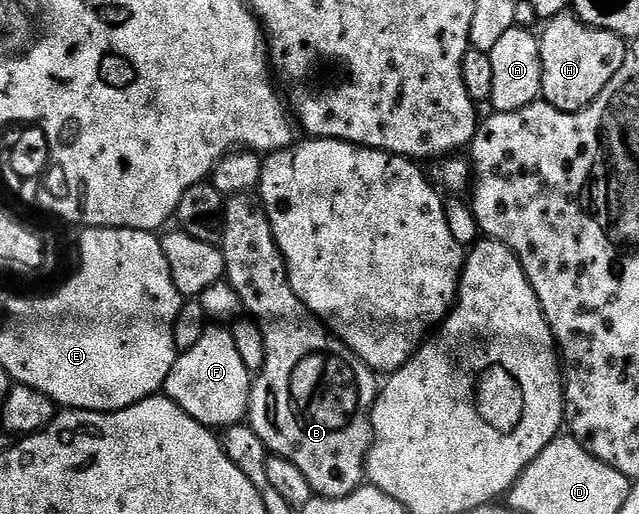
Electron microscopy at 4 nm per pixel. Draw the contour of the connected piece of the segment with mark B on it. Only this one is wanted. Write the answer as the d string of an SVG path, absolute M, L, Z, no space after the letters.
M255 193L233 194L225 201L224 240L222 249L224 252L224 278L234 288L234 292L238 292L238 296L242 300L245 311L250 315L252 321L258 324L258 328L262 328L262 340L266 344L266 360L264 361L264 366L260 369L260 373L255 375L252 383L252 399L248 405L247 421L250 423L252 430L258 432L258 440L262 440L262 444L266 444L269 455L290 460L302 471L302 476L306 476L306 480L310 480L310 488L312 489L313 495L322 498L350 496L357 488L365 485L366 482L368 453L372 447L372 405L376 403L376 395L378 393L377 375L353 352L353 350L346 348L346 344L342 344L342 340L335 338L333 334L308 311L306 304L302 304L302 300L298 300L298 296L294 296L294 288L290 288L290 280L286 272L284 257L278 248L278 244L274 240L274 232L270 228L270 220L266 216L266 208Z

